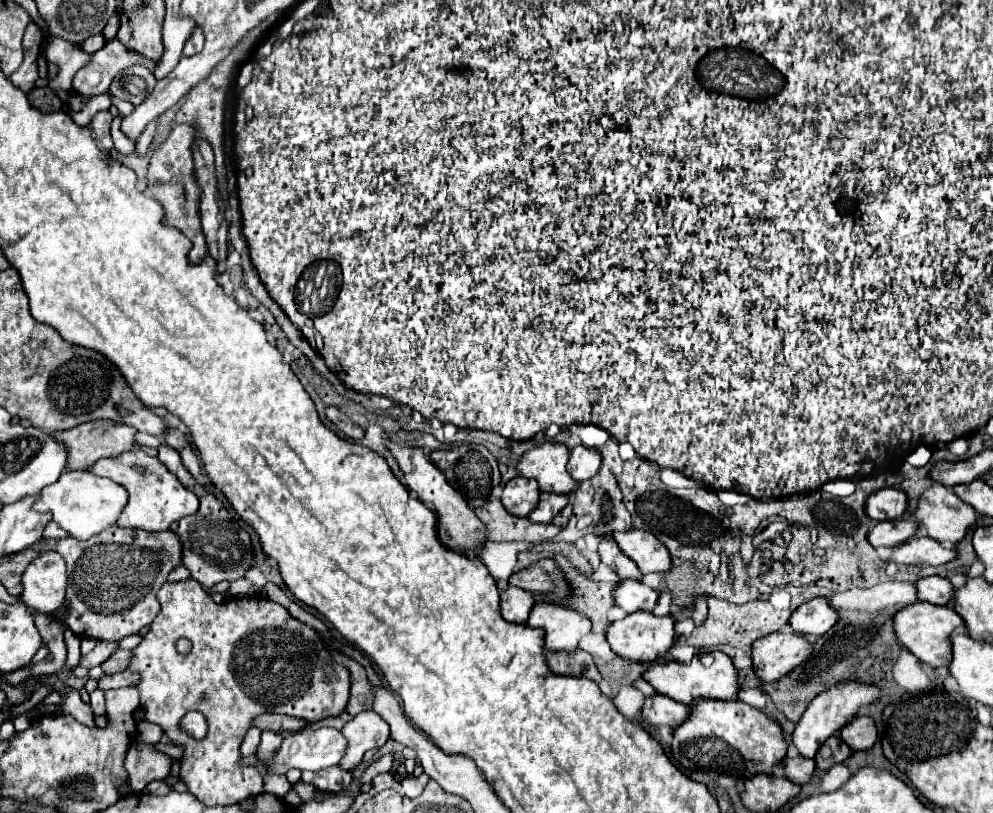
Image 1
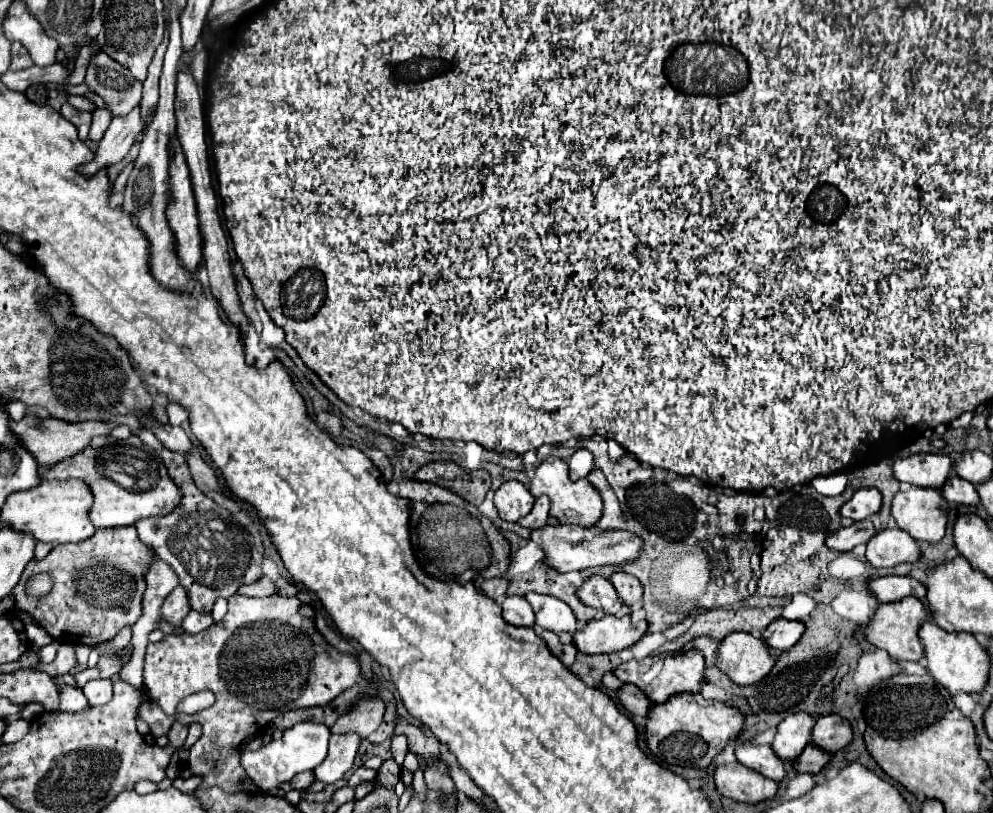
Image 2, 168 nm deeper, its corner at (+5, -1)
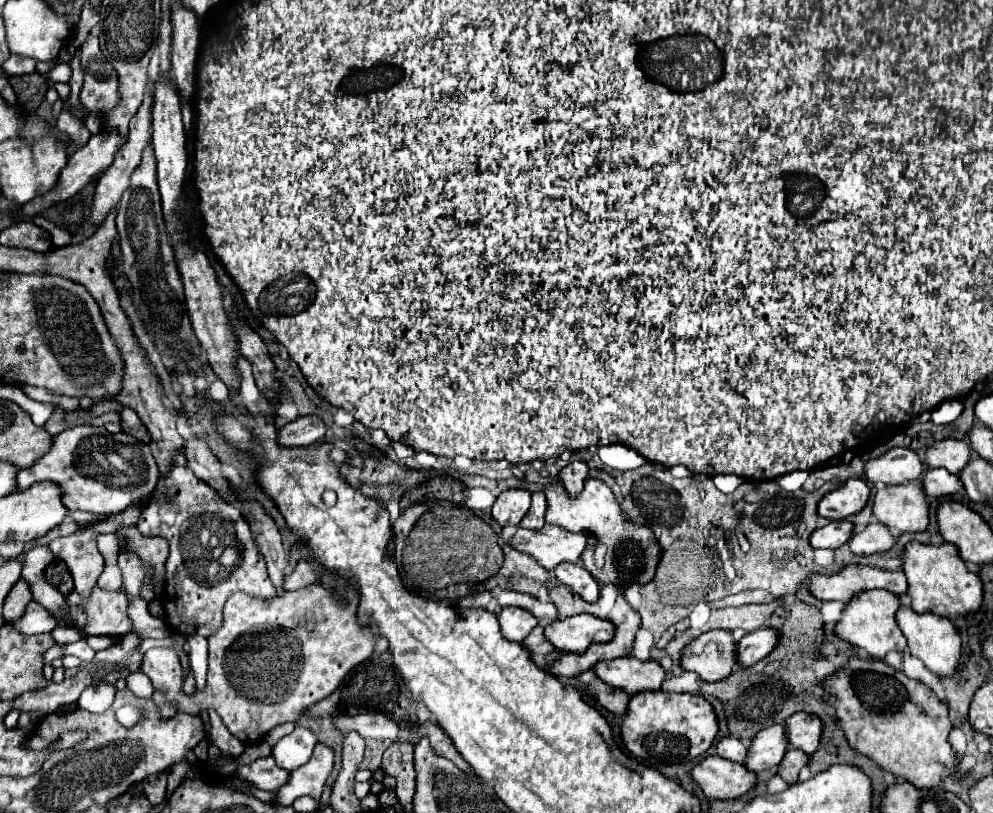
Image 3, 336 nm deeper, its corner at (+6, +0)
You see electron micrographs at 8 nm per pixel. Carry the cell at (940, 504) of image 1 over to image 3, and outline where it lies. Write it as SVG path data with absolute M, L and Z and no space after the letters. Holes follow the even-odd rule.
M917 481L903 485L877 485L877 493L873 497L873 515L879 523L883 523L885 527L893 527L899 533L925 531L929 525L929 505Z

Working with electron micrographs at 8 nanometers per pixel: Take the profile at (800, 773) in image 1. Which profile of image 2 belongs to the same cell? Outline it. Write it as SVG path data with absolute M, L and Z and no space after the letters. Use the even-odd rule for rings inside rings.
M740 744L736 746L736 758L756 772L764 774L766 778L772 778L774 782L782 782L786 776L784 760L772 752L770 746L758 746L758 744Z

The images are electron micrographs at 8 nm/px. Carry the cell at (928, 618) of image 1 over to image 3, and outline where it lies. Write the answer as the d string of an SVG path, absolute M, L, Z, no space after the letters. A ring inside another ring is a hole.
M883 589L857 593L845 605L841 619L835 625L835 635L839 635L843 641L859 649L865 649L871 657L877 657L877 659L883 659L887 651L903 651L907 643L895 623L895 611L899 609L899 605L901 605L899 599L893 593L883 591Z

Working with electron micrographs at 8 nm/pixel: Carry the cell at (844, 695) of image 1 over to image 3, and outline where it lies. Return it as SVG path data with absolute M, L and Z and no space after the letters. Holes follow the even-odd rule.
M771 725L753 737L743 765L751 773L767 771L781 763L783 751L787 751L787 745L783 743L783 727Z

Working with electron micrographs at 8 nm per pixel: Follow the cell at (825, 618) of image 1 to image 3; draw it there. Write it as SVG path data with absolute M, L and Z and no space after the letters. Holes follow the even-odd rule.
M769 627L757 629L757 631L745 635L741 641L737 641L737 645L735 645L737 663L741 667L751 667L757 661L761 661L763 657L767 657L767 653L773 647L775 647L775 629L769 629Z

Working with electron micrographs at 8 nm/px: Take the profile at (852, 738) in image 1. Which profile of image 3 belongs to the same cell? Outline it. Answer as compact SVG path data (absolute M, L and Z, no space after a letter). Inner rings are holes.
M793 713L785 719L785 737L789 747L801 749L803 753L811 755L819 747L821 739L821 721L809 713Z

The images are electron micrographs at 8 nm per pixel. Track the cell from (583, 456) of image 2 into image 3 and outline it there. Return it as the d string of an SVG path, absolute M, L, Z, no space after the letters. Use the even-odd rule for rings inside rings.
M571 461L559 473L559 481L563 483L565 491L571 497L577 497L583 491L583 481L585 479L587 479L587 463L585 461Z

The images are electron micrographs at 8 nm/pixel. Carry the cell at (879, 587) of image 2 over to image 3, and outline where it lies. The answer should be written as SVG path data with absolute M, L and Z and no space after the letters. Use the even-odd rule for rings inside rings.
M847 565L837 573L809 575L807 589L821 601L843 601L851 599L855 591L887 589L891 593L905 593L907 581L903 571L885 571L867 565Z

